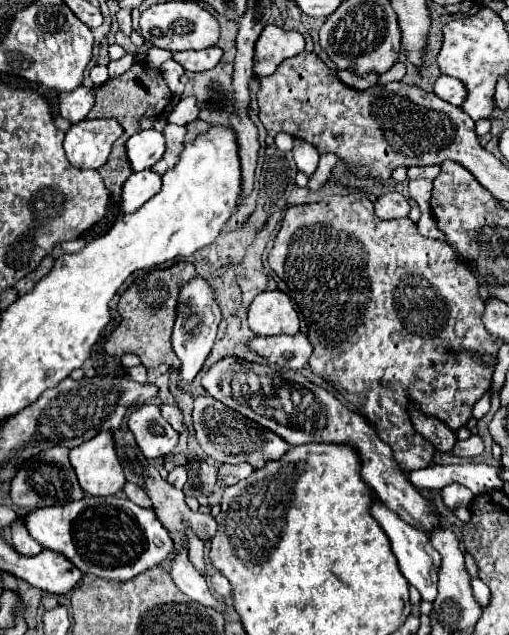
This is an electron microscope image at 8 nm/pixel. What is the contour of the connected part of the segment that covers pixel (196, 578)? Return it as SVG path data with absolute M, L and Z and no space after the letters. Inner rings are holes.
M181 546L181 550L171 558L171 568L169 568L169 576L173 580L173 584L187 594L191 600L205 604L207 608L215 608L219 612L225 610L225 604L221 604L209 590L203 574L191 564L191 560L187 558L187 548Z

